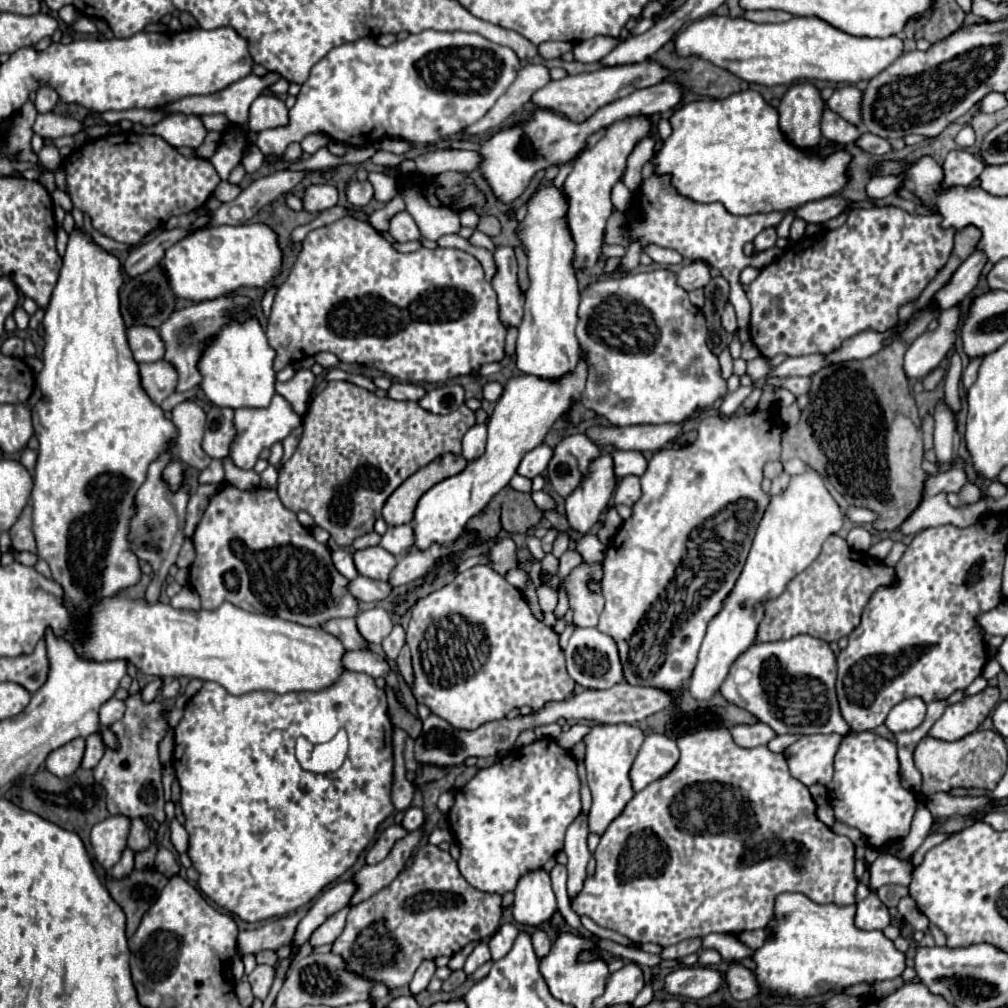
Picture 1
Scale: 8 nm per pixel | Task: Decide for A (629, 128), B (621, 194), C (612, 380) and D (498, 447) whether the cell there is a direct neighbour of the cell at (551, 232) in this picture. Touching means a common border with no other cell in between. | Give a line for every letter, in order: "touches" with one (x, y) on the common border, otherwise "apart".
A: touches (569, 227)
B: apart
C: touches (577, 322)
D: touches (556, 377)

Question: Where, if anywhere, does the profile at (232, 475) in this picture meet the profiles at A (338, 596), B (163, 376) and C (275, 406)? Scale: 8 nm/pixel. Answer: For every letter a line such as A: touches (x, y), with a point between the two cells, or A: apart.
A: touches (241, 488)
B: apart
C: touches (237, 465)

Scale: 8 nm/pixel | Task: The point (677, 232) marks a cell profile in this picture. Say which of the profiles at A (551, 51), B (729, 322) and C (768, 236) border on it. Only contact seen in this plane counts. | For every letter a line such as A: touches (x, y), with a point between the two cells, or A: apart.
A: apart
B: touches (734, 312)
C: touches (763, 229)

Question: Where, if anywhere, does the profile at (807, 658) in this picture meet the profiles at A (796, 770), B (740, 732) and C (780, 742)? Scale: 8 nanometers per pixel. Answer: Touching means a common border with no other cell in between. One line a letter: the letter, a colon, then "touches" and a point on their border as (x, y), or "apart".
A: touches (823, 733)
B: touches (769, 726)
C: touches (789, 733)

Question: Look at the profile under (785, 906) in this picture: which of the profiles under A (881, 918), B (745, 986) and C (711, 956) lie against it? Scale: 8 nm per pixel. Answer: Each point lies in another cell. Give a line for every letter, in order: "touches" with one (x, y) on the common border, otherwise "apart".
A: touches (859, 927)
B: touches (757, 982)
C: apart

